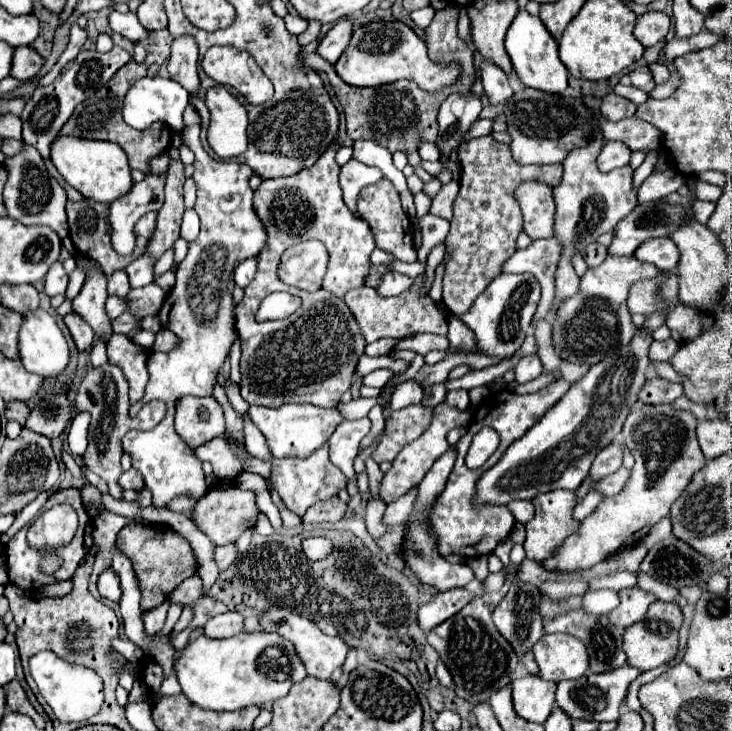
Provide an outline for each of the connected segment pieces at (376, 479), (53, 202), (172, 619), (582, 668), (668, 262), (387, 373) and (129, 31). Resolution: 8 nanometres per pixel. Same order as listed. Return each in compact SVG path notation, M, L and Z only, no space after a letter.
M371 457L365 461L365 471L369 478L371 498L380 498L380 485L383 475L379 465Z
M26 145L18 155L8 157L4 161L8 167L8 181L4 187L4 205L8 209L8 217L24 223L24 225L48 225L52 227L60 239L68 235L68 223L66 223L66 191L58 185L58 181L46 171L44 159L40 153Z
M172 603L170 605L170 608L167 612L167 617L166 617L164 627L162 628L162 631L160 631L160 633L158 633L159 637L169 635L169 633L174 628L174 625L177 623L181 613L182 613L183 608L184 608L184 606L179 603Z
M544 635L532 651L542 679L558 683L562 679L578 679L588 671L586 647L574 635Z
M648 239L644 241L636 251L634 257L642 263L652 263L658 267L658 271L670 271L676 267L680 259L680 251L672 239Z
M378 369L363 377L362 384L381 389L394 376L390 369Z
M112 11L112 13L110 13L110 27L112 27L116 33L120 33L120 35L132 39L132 41L144 41L144 39L150 37L148 29L144 29L144 27L140 25L138 17L136 17L132 11L130 11L130 13Z

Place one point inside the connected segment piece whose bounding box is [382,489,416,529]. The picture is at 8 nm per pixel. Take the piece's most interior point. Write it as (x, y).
(396, 513)

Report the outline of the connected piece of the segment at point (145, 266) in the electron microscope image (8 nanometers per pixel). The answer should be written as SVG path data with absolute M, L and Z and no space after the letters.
M142 255L138 259L134 259L130 265L128 265L128 279L130 279L130 287L136 289L136 287L144 287L148 283L154 281L154 275L152 275L152 259L148 259L148 255Z

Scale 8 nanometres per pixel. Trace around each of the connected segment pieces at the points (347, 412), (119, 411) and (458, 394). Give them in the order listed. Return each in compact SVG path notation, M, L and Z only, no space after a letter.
M381 396L376 398L363 398L358 401L350 401L350 403L340 403L336 407L340 407L340 415L344 415L344 421L352 421L352 419L360 419L360 417L366 417L368 411L376 404L385 406L384 400Z
M112 363L92 367L86 373L86 377L82 379L82 383L76 391L76 397L74 397L76 413L80 413L80 411L90 413L90 427L88 427L90 445L88 445L86 455L84 455L84 463L92 473L106 479L114 499L122 499L122 487L116 481L122 475L120 457L122 457L122 437L124 437L124 433L130 431L130 429L152 429L162 421L162 417L166 413L166 407L164 407L162 401L150 401L146 407L140 409L136 419L130 419L128 407L130 407L128 405L128 381L126 381L124 373L120 371L120 367L116 367Z
M450 391L448 395L446 395L446 403L448 405L452 405L452 407L456 407L456 409L468 409L470 407L470 397L468 397L468 391Z

